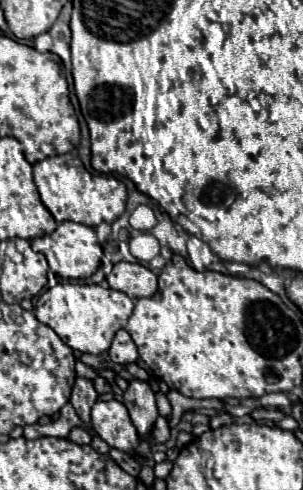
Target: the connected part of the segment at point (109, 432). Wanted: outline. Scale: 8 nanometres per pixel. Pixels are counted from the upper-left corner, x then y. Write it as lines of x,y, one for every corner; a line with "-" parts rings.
98,400
92,406
92,428
112,448
132,452
138,446
138,432
121,402

